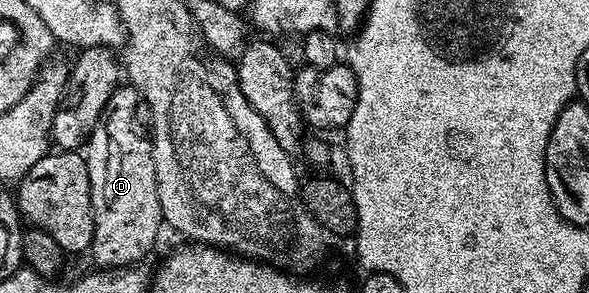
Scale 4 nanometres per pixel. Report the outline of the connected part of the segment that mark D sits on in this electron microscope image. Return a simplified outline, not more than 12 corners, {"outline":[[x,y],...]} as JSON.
{"outline":[[120,84],[85,143],[95,266],[142,263],[164,225],[141,99]]}

